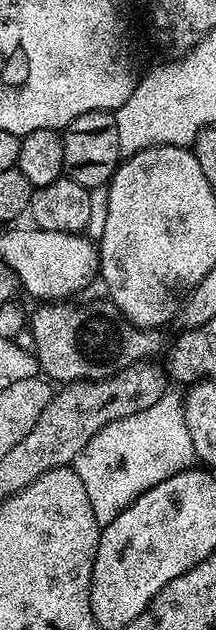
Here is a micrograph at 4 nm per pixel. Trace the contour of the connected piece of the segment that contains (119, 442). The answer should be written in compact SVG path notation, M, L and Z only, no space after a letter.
M168 390L149 410L129 414L117 422L109 422L81 450L73 462L75 473L89 494L89 506L93 506L93 518L99 525L113 522L141 494L153 486L165 482L171 476L184 472L196 463L193 438L189 438L189 426L185 426L183 396Z

